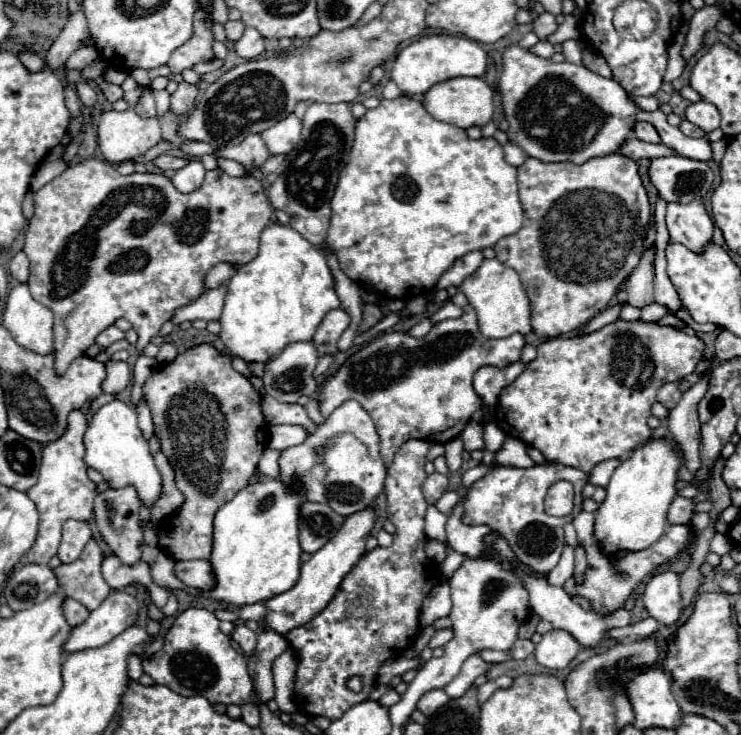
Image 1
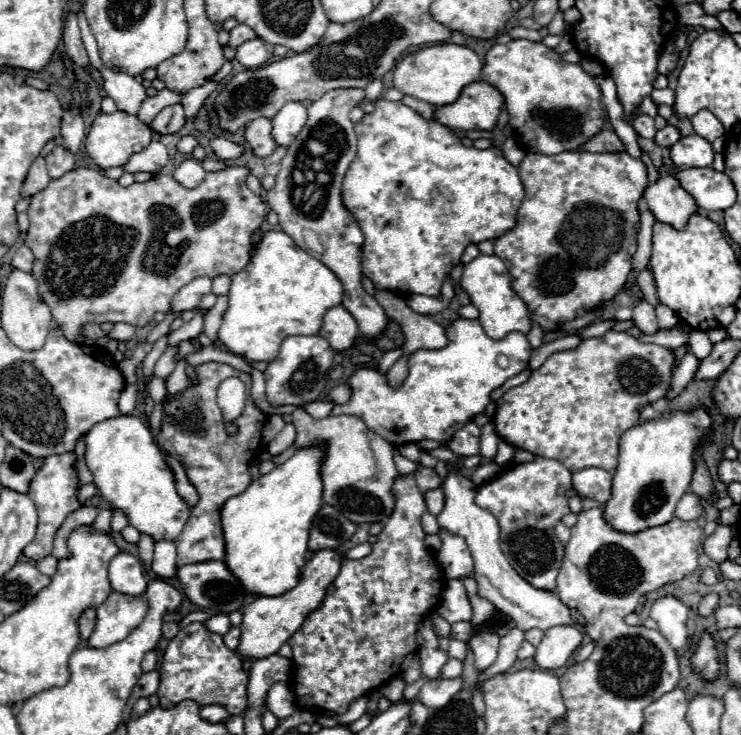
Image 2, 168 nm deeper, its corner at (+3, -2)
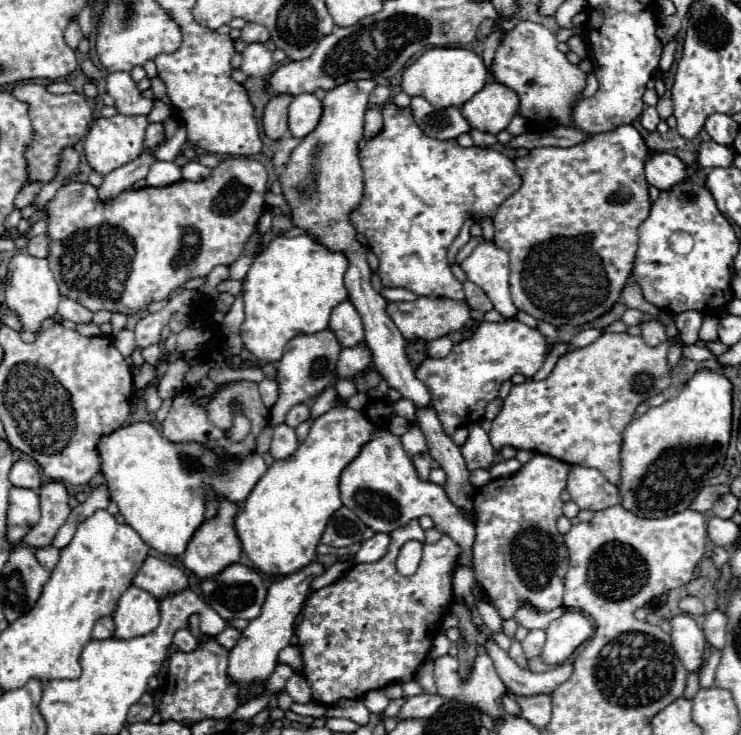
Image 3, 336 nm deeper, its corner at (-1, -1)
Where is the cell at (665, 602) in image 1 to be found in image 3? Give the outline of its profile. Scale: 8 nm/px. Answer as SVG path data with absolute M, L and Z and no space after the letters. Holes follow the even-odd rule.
M680 614L670 620L672 626L672 646L682 660L684 668L688 672L700 672L702 670L702 656L706 650L706 638L702 628L696 624L696 620L688 614Z

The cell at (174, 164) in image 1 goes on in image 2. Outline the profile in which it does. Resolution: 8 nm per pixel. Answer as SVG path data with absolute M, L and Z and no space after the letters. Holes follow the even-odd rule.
M152 141L144 151L132 155L130 161L124 165L124 169L130 173L136 173L136 171L158 173L166 163L168 163L166 147L160 141Z

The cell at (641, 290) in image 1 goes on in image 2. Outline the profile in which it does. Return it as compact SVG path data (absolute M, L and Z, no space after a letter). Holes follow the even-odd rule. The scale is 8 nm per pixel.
M638 299L636 301L636 305L632 309L632 319L634 319L636 327L642 329L644 333L654 333L658 329L654 307L646 299Z

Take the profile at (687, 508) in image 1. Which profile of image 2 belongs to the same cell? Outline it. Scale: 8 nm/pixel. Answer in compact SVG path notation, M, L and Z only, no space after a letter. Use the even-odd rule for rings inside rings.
M688 491L680 499L680 503L676 507L676 517L684 519L684 521L690 521L690 519L698 519L700 513L702 513L702 501L700 501L700 497L696 497L694 493Z

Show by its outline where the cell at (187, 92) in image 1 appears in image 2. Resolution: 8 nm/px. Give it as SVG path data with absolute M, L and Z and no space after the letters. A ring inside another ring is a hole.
M176 103L176 105L168 105L168 107L164 107L158 115L156 115L156 119L152 121L152 129L154 131L158 131L158 133L176 133L182 125L186 123L186 115L184 115L184 107L180 105L180 103Z

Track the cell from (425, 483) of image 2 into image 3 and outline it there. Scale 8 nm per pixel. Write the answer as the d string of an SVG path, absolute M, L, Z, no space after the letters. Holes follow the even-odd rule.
M416 454L416 456L412 456L412 460L414 460L414 466L416 466L420 478L428 480L428 474L430 474L430 456L428 454Z

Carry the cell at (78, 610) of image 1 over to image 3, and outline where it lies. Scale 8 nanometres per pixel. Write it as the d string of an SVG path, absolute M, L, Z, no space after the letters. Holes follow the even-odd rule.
M106 616L106 618L100 618L100 620L94 624L92 638L104 640L104 638L112 638L112 636L114 636L114 620L112 620L110 616Z

